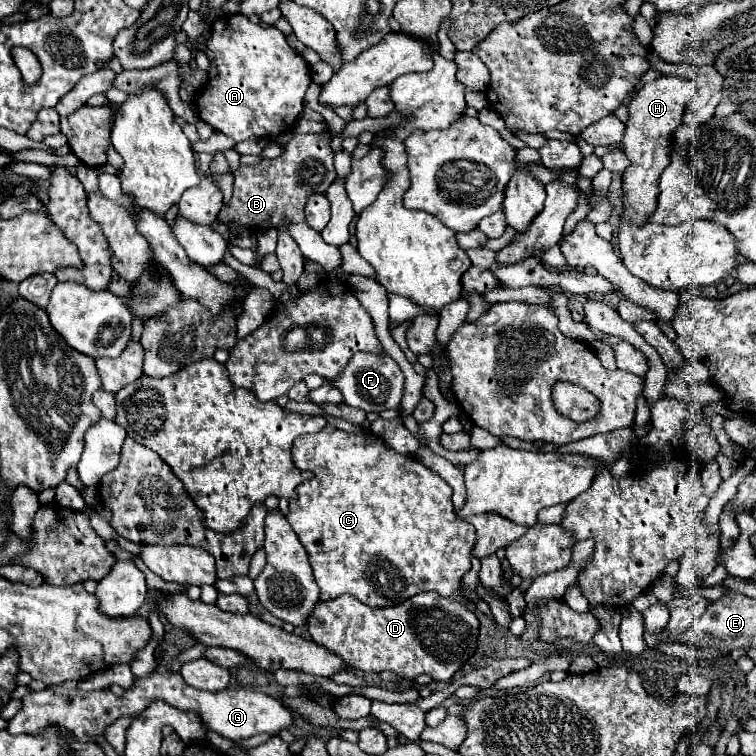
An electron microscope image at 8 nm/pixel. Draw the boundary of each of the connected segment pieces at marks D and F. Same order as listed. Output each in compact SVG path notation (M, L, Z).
M419 593L393 607L369 607L353 595L319 601L309 615L309 635L315 643L339 655L349 667L365 673L395 671L401 677L431 675L433 681L449 681L475 653L479 621L461 601L437 593Z
M355 353L347 363L341 377L329 381L343 391L343 401L351 407L363 409L367 413L381 413L385 409L399 409L403 397L405 377L399 365L389 355L371 355L371 353Z

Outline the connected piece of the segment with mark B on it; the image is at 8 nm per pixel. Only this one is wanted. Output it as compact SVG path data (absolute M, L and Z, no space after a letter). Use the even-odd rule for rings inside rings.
M295 133L287 143L287 151L275 159L263 159L257 165L239 167L233 177L233 197L227 207L221 209L221 223L243 225L255 231L271 229L283 223L283 219L291 223L301 223L305 219L303 207L311 193L325 193L327 187L337 177L333 167L333 149L329 145L329 133Z

